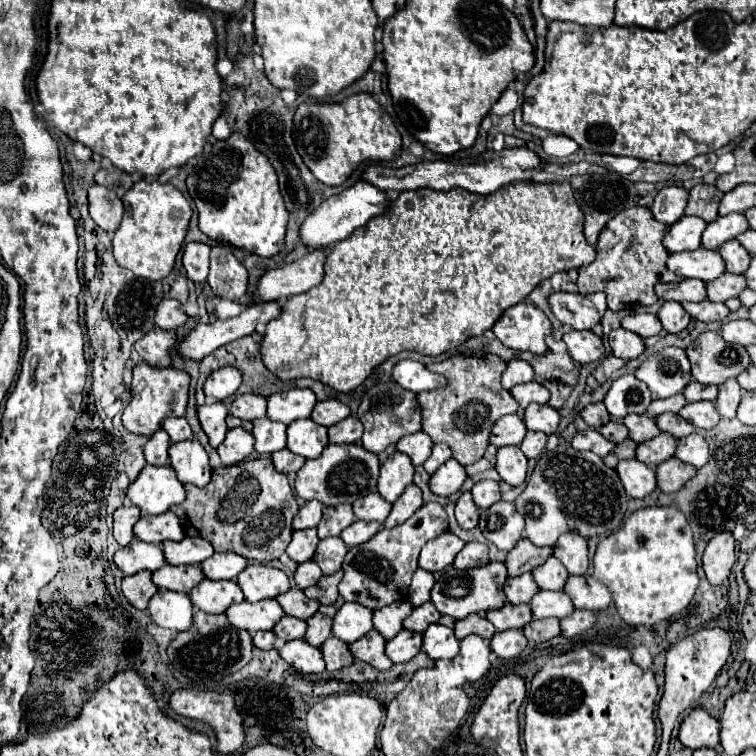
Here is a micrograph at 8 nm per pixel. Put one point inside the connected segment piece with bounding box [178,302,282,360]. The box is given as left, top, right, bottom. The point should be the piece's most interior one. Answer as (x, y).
(205, 338)

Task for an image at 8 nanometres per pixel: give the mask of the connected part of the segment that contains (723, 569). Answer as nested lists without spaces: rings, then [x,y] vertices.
[[[720,532],[714,536],[704,552],[702,568],[712,586],[722,586],[728,582],[732,566],[736,562],[736,542],[732,532]]]

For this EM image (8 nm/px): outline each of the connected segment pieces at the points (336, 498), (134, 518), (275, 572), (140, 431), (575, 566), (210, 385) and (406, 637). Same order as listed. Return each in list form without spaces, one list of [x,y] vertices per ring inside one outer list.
[[[328,444],[320,458],[306,460],[302,470],[296,474],[296,494],[302,500],[320,500],[324,506],[352,504],[360,496],[376,492],[378,484],[378,456],[364,450],[360,444]]]
[[[122,506],[114,512],[114,538],[120,546],[128,546],[134,538],[134,524],[138,522],[140,518],[140,508],[134,508],[134,506]]]
[[[252,564],[238,576],[238,586],[248,602],[260,602],[290,590],[290,580],[284,570],[270,564]]]
[[[138,362],[134,366],[134,376],[132,376],[130,390],[132,390],[132,400],[130,400],[130,404],[126,406],[126,410],[122,414],[122,424],[132,434],[150,438],[158,428],[162,428],[162,422],[166,418],[186,416],[190,374],[184,372],[184,370],[178,370],[174,366],[170,366],[170,368],[152,368],[146,362]]]
[[[566,532],[554,546],[554,556],[574,576],[582,576],[588,570],[588,542],[578,532]]]
[[[222,366],[208,376],[204,384],[204,392],[206,392],[206,398],[224,400],[236,394],[240,384],[242,384],[242,372],[236,366]]]
[[[410,630],[398,632],[398,636],[386,644],[386,654],[394,664],[412,660],[420,650],[422,650],[422,634]]]

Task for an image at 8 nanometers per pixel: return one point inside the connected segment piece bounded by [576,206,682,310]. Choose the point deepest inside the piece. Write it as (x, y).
(630, 258)

